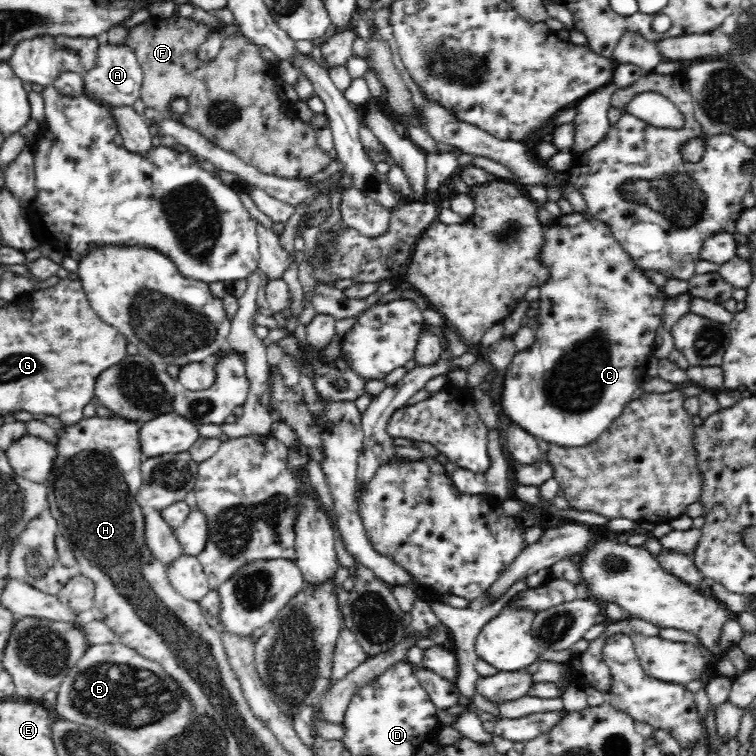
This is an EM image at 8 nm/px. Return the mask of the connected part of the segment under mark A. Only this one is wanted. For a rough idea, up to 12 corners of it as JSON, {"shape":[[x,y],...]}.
{"shape":[[99,39],[84,95],[102,106],[141,98],[134,49]]}

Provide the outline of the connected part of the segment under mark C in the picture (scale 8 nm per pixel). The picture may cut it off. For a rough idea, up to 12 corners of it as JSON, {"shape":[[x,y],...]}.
{"shape":[[589,212],[547,226],[536,340],[501,404],[594,443],[652,371],[667,300]]}

